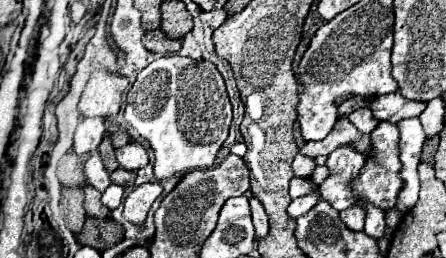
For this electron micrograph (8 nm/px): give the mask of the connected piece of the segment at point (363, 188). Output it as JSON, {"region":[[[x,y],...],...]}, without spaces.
{"region":[[[380,123],[370,133],[370,145],[372,145],[372,153],[368,155],[368,159],[362,165],[356,179],[352,179],[352,193],[356,197],[356,203],[350,209],[340,211],[340,219],[344,221],[344,225],[348,229],[356,229],[356,231],[364,229],[366,203],[372,203],[372,205],[388,211],[388,209],[392,209],[396,205],[396,197],[398,197],[398,193],[400,193],[400,189],[404,185],[404,181],[400,179],[402,161],[398,159],[398,127],[394,123]]]}

